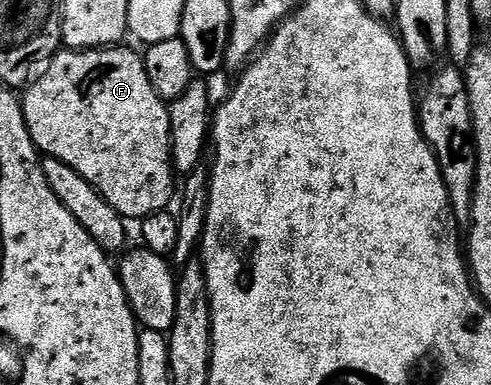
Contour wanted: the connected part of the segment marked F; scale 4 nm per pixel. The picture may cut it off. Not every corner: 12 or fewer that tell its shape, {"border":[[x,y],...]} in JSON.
{"border":[[60,50],[40,152],[124,220],[168,210],[171,113],[140,52]]}

